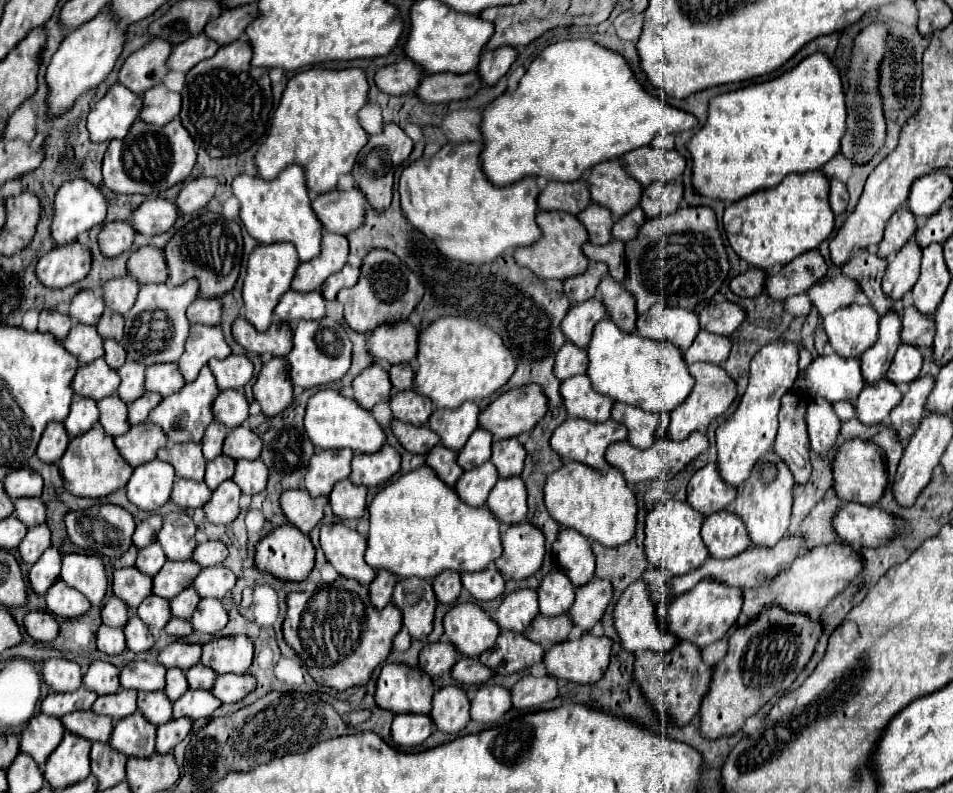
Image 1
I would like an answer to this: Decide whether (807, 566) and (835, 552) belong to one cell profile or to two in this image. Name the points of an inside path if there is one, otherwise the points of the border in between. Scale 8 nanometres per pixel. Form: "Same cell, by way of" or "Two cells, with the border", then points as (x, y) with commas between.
Same cell, by way of (824, 574)

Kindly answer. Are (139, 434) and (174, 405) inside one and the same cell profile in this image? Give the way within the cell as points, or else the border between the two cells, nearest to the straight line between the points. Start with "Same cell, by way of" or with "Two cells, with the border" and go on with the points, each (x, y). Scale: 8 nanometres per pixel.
Two cells, with the border (147, 422), (147, 424), (154, 424), (157, 425), (157, 428), (161, 428), (161, 432), (165, 433), (170, 444)

